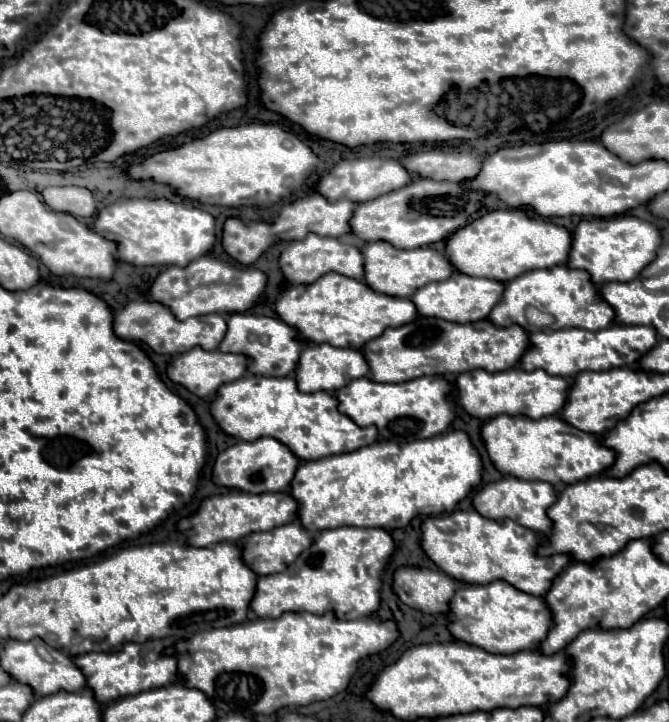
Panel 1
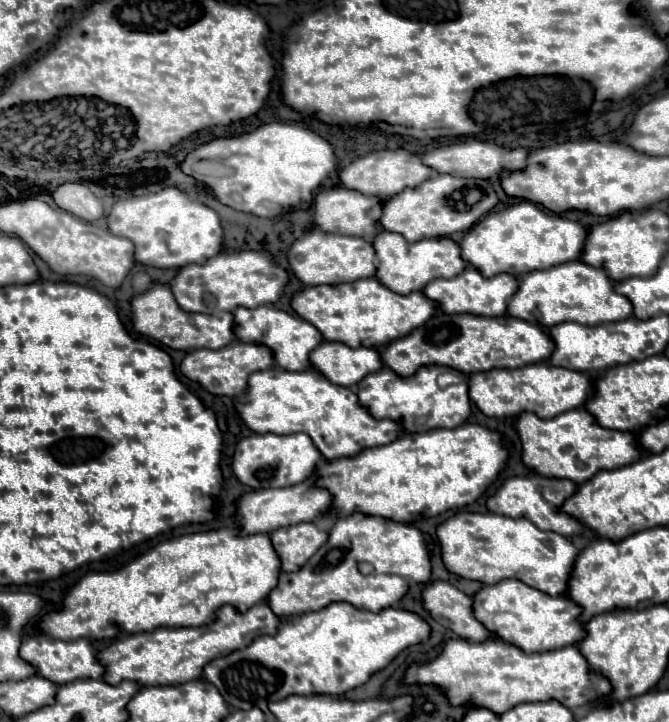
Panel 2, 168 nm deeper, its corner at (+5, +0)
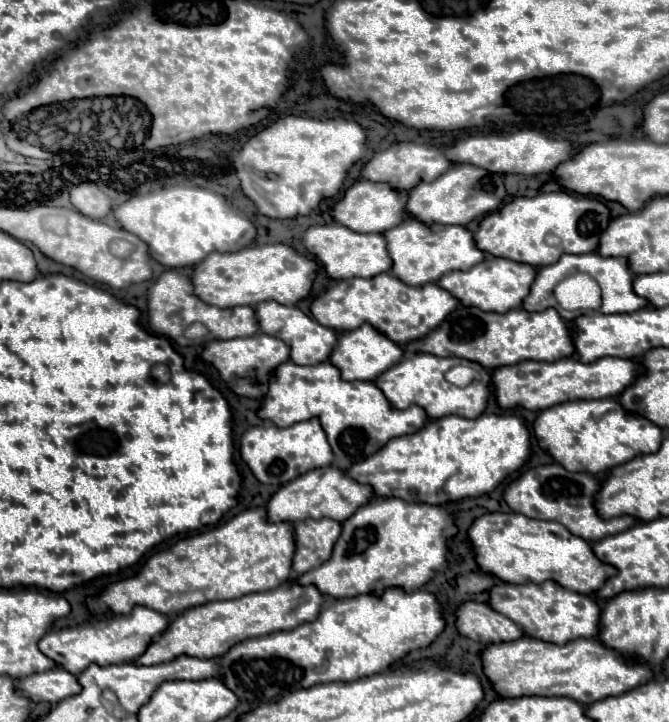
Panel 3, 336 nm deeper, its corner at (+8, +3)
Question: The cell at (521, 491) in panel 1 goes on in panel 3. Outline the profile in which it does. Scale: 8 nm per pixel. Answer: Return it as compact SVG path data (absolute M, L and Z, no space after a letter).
M548 464L530 468L520 478L516 478L504 492L504 500L514 512L520 512L528 518L536 520L552 520L564 524L574 536L580 536L588 542L598 542L610 534L624 532L626 528L638 524L634 516L616 516L616 518L600 518L596 510L596 494L602 490L602 480L588 472L568 472L560 464Z

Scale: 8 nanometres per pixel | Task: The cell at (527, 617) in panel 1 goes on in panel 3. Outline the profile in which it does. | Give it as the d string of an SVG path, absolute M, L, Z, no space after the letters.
M554 580L542 584L500 584L490 590L490 606L496 612L508 616L524 632L538 640L548 640L552 644L566 644L576 638L592 638L600 630L600 604L586 594L572 592Z

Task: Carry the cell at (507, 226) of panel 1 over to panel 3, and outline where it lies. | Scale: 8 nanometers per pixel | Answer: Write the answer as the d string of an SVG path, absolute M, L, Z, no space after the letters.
M544 192L534 198L514 198L488 214L476 236L480 250L510 258L532 266L554 264L564 252L594 252L600 242L600 234L610 222L610 208L594 196L576 196L570 192Z

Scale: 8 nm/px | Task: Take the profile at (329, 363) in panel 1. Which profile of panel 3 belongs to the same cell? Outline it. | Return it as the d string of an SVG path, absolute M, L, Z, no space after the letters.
M370 324L360 326L358 330L344 332L338 340L338 346L334 348L330 362L340 368L344 380L376 380L382 372L396 366L404 356L404 348L396 342L392 342L388 336L384 336L380 330L376 330Z

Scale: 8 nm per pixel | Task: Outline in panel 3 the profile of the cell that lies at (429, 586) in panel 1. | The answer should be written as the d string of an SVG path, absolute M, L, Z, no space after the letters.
M466 602L460 606L456 626L462 636L482 644L514 642L524 636L524 630L518 628L510 618L492 610L488 604L478 602Z

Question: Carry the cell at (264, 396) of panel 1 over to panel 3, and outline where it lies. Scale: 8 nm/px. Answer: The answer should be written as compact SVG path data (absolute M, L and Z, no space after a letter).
M292 360L278 368L278 376L272 380L258 416L272 420L276 426L292 426L300 420L320 418L332 452L336 458L342 458L342 464L362 462L376 454L388 440L414 434L428 422L428 414L416 404L406 410L392 408L384 392L374 382L342 380L340 370L332 362L298 366Z

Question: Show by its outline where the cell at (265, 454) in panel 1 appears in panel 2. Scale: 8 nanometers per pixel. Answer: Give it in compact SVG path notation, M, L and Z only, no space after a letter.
M265 433L265 435L249 435L237 443L231 469L235 477L251 489L291 487L307 481L313 475L319 459L321 459L321 453L313 445L307 433L293 433L293 435Z

